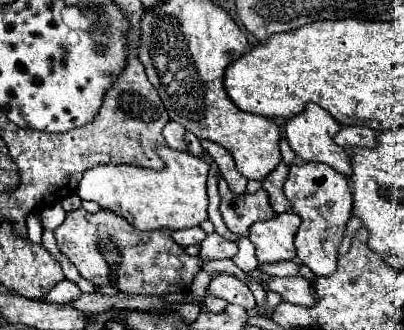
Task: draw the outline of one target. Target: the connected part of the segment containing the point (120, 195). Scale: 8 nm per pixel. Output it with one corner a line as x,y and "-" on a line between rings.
164,147
164,163
166,167
162,171
154,171
154,169
142,169
142,167
132,167
132,165
98,165
92,167
84,173
80,187
78,187
78,195
80,199
86,201
96,201
102,209
106,211
114,211
114,215
124,217
130,225
134,225
136,229
142,231
150,231
150,229
190,229
190,227
198,227
202,221
208,219
208,195
206,195
206,177
208,177
208,163
200,157
194,157
190,153
182,153
182,151
174,151
170,147

